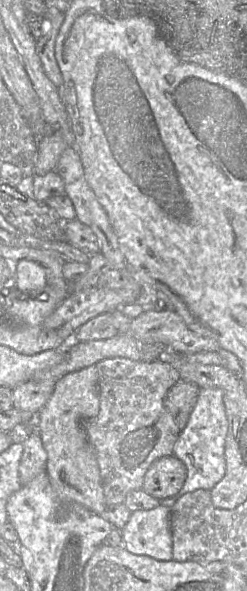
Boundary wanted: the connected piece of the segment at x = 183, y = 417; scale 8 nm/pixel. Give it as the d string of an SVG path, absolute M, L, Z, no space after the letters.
M180 379L171 387L164 398L164 407L171 415L178 433L184 429L188 422L199 390L200 388L196 384Z

